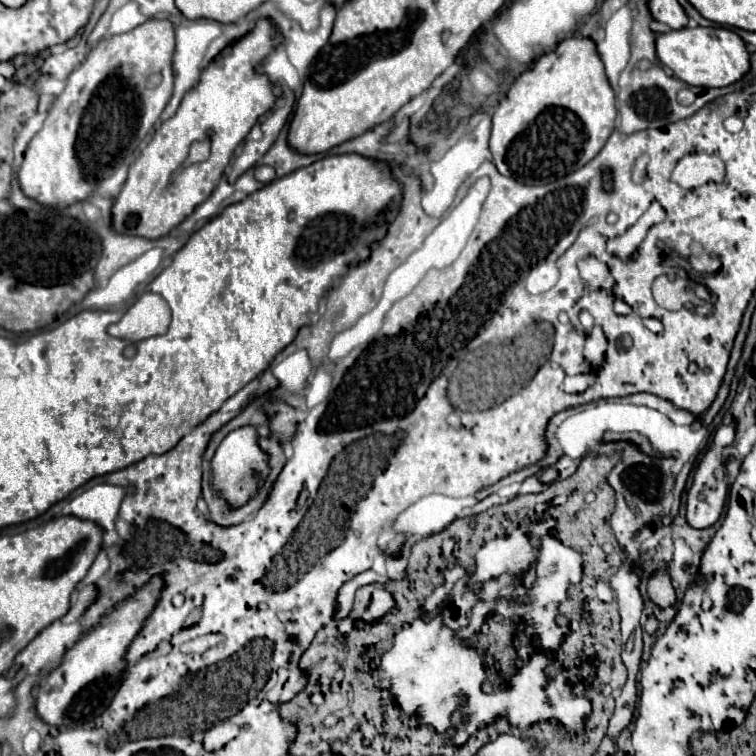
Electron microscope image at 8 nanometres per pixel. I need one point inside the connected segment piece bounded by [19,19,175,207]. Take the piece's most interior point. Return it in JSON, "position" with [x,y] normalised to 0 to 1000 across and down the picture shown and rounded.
{"position":[148,132]}

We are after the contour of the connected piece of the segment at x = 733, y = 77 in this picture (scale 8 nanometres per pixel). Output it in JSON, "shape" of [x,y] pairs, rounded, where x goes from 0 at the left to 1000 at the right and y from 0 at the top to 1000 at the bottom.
{"shape":[[[906,36],[898,41],[874,44],[869,46],[869,75],[880,89],[890,91],[893,102],[911,112],[927,115],[962,115],[983,104],[993,89],[988,57],[972,41],[959,36]]]}

